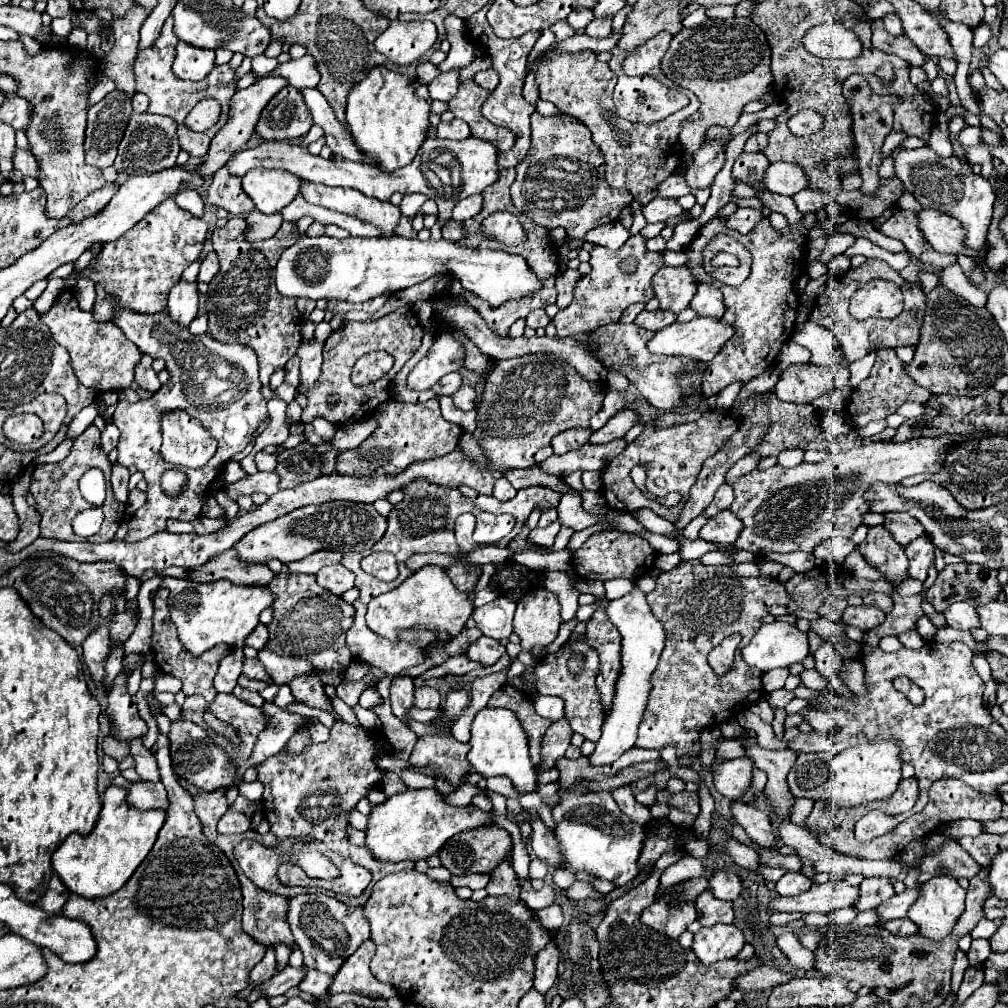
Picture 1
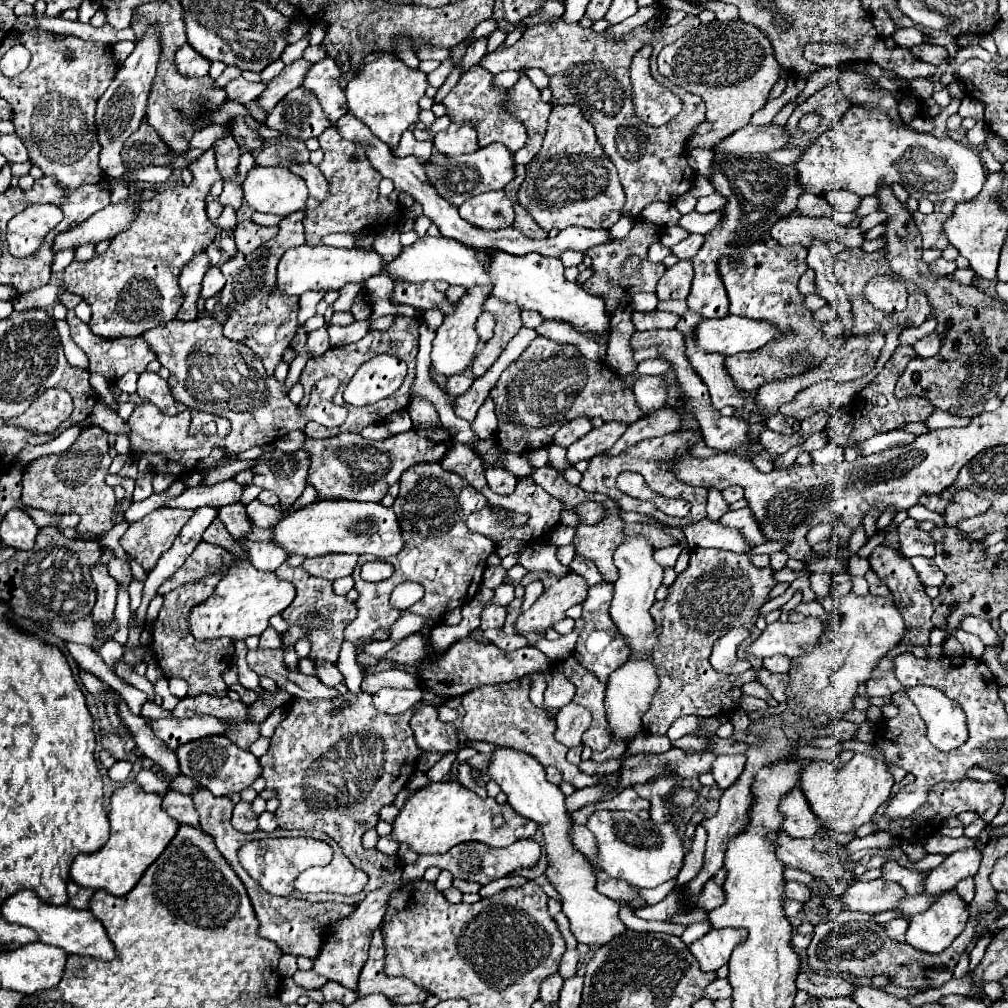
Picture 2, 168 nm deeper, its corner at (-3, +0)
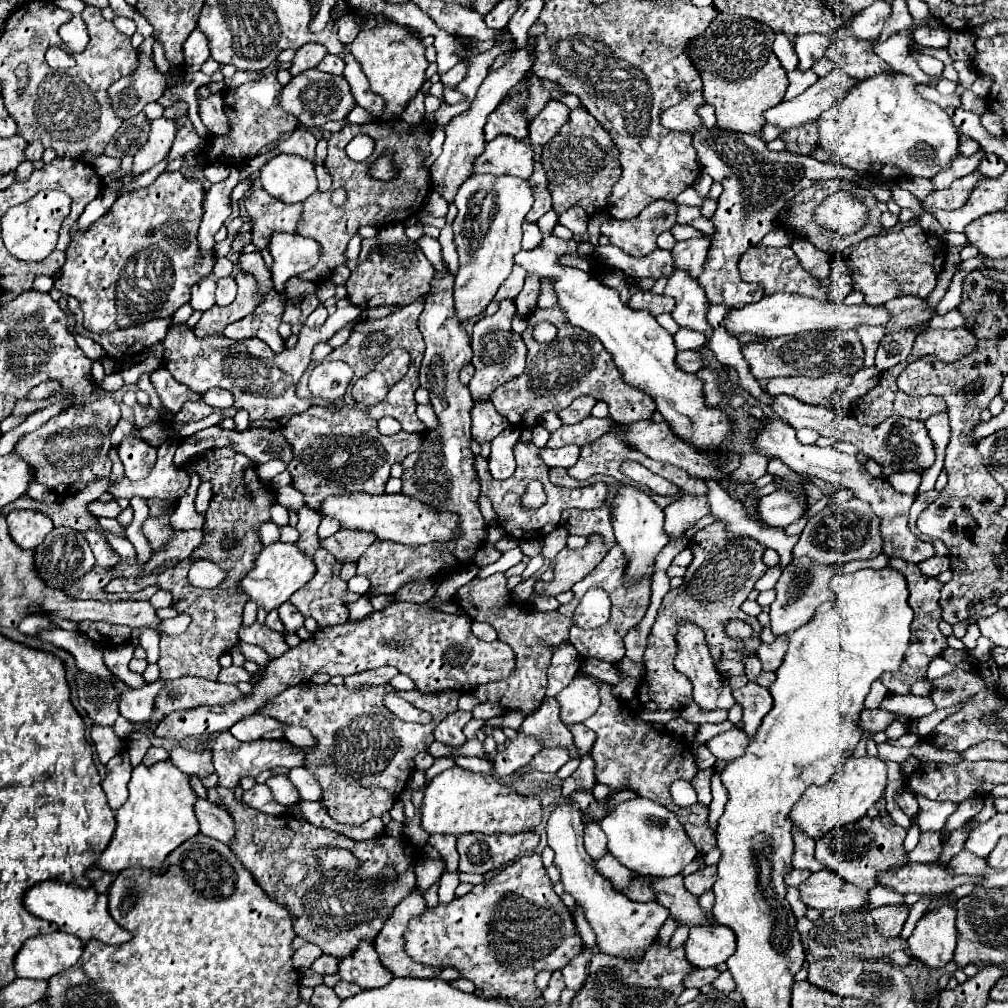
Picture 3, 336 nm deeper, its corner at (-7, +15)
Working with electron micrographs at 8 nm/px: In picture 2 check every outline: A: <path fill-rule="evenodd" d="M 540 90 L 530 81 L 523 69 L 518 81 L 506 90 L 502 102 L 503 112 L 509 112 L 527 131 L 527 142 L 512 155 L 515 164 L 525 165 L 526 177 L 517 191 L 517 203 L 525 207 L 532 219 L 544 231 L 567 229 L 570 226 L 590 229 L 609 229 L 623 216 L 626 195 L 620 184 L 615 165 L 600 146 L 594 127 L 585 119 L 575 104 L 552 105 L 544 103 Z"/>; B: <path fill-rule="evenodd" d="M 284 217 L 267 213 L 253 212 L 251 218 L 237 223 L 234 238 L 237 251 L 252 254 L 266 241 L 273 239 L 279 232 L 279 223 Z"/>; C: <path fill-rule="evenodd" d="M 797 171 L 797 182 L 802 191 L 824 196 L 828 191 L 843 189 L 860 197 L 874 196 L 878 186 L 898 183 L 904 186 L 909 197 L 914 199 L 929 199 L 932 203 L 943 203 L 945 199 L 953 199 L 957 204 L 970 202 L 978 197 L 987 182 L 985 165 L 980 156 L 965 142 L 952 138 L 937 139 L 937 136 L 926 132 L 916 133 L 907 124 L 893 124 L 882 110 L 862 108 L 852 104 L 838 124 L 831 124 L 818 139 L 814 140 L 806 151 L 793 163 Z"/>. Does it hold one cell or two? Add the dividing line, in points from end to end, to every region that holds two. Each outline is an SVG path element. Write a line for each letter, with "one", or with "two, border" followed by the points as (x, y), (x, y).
A: two, border (553, 105), (546, 119), (545, 133), (541, 145), (525, 166)
B: two, border (250, 219), (259, 224), (278, 226)
C: one

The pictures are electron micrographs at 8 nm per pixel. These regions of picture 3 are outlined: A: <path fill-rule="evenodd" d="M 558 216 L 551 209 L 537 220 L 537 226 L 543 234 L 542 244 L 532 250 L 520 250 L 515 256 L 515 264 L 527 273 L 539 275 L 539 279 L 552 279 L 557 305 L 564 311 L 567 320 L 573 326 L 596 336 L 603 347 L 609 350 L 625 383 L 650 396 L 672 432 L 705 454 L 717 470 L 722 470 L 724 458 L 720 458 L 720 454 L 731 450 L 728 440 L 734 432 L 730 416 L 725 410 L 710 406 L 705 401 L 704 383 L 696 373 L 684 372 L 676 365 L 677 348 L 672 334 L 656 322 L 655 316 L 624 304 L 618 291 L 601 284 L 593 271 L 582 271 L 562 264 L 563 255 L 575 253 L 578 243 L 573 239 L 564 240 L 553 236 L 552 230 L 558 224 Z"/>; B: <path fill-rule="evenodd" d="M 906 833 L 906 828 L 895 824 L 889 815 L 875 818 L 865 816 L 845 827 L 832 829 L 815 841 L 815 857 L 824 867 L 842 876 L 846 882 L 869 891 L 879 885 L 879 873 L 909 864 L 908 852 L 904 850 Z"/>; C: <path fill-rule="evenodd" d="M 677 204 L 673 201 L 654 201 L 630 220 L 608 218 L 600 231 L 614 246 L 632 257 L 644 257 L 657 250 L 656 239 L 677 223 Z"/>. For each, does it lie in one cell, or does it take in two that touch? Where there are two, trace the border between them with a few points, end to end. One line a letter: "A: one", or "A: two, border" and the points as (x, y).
A: one
B: one
C: one

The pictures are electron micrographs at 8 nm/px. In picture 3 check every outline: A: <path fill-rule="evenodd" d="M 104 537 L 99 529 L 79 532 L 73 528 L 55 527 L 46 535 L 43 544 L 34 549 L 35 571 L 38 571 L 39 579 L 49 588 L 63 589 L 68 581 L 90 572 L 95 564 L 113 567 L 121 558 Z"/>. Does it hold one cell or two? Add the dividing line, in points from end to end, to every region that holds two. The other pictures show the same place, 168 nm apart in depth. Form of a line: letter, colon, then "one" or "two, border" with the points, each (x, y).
A: two, border (83, 532), (83, 536), (94, 556), (95, 563)

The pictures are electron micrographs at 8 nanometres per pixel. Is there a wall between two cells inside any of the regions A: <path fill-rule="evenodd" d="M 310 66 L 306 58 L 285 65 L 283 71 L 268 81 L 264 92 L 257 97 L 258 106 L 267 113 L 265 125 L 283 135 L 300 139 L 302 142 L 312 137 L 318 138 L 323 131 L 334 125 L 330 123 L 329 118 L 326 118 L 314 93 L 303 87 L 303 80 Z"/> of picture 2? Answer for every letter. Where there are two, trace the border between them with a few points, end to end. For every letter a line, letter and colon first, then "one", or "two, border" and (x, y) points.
A: two, border (302, 86), (296, 86), (290, 90), (267, 114)

